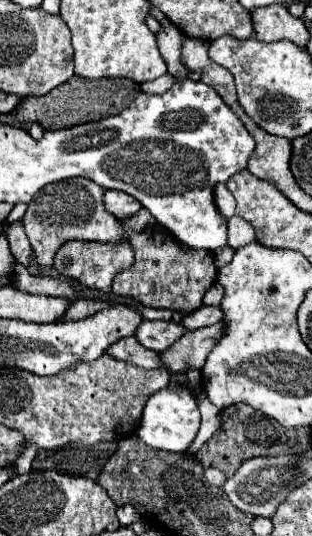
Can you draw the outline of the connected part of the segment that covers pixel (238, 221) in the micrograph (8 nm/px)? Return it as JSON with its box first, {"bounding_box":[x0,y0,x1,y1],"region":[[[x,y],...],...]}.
{"bounding_box":[228,216,254,250],"region":[[[232,216],[228,220],[228,246],[232,246],[234,250],[240,248],[242,244],[250,244],[254,242],[254,228],[240,216]]]}

